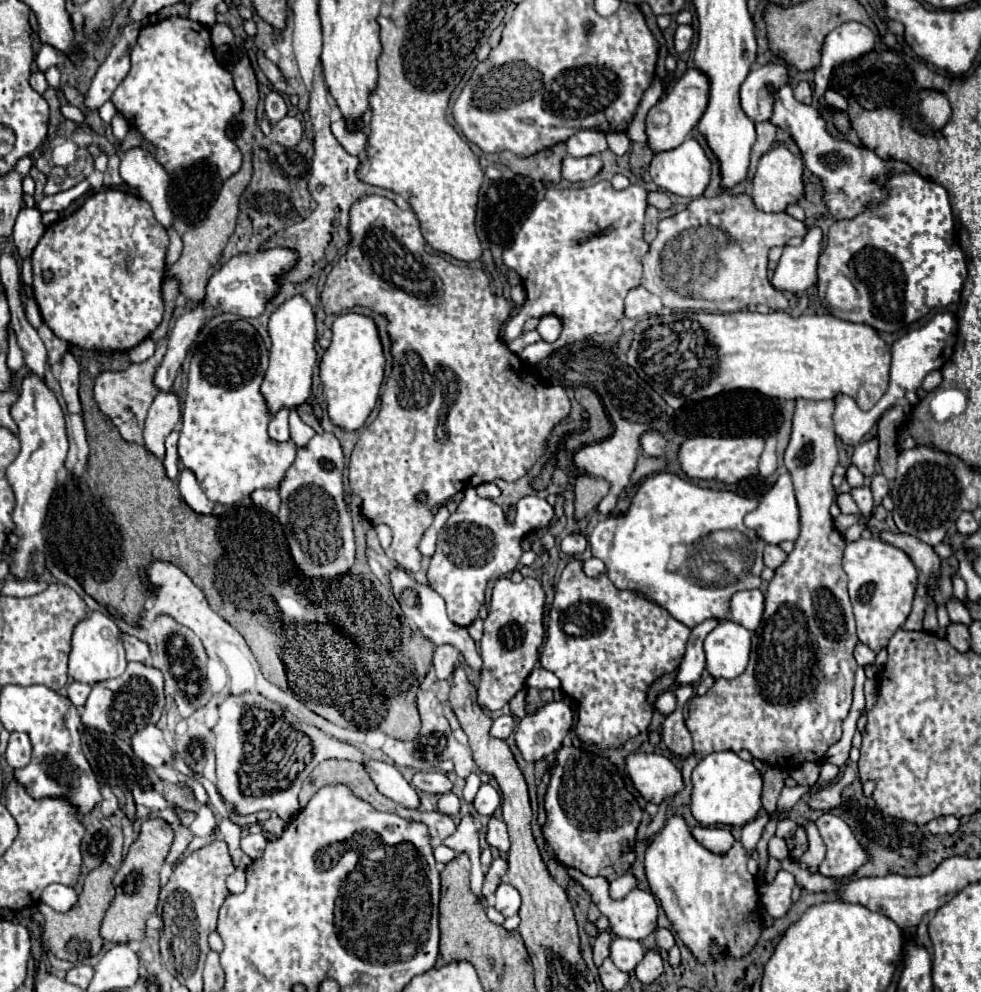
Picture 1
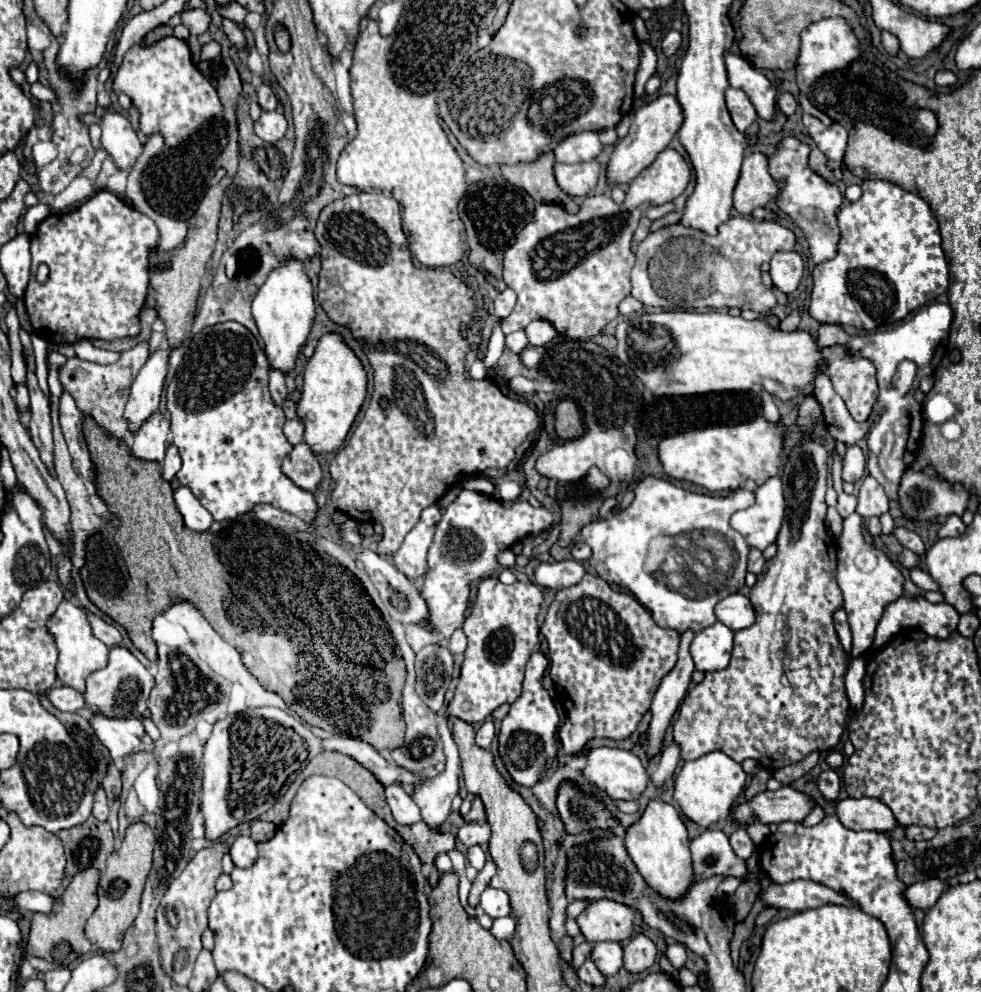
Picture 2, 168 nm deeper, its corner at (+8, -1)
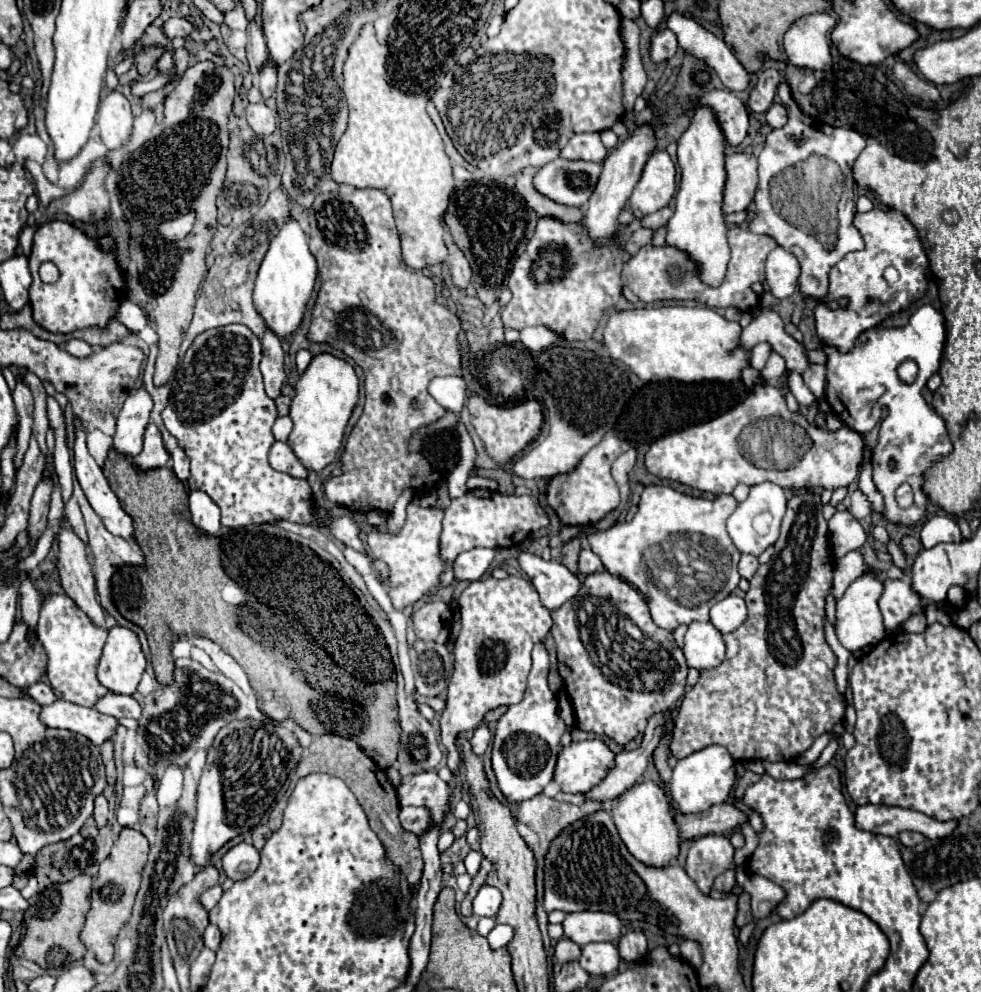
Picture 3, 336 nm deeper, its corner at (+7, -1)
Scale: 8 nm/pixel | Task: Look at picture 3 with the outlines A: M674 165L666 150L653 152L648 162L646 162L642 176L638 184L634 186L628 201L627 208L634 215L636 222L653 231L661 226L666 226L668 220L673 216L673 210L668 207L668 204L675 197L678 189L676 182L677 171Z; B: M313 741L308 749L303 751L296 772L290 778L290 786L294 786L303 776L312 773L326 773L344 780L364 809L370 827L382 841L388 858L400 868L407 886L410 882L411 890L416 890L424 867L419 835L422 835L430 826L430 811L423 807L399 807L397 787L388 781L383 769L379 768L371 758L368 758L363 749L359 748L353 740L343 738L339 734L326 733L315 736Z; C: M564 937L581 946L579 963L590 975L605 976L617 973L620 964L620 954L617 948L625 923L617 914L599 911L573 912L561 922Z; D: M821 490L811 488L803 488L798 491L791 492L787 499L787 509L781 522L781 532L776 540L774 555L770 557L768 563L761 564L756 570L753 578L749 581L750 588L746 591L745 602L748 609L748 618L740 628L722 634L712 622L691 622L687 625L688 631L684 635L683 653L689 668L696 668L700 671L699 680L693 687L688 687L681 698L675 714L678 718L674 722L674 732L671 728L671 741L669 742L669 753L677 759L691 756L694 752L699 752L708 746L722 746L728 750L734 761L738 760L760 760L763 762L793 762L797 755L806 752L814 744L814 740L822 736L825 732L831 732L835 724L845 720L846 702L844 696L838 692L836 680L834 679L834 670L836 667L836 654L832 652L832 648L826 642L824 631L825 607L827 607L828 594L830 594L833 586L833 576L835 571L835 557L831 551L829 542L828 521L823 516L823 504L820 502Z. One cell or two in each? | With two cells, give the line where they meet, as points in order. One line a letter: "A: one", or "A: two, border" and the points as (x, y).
A: two, border (667, 206), (648, 213), (639, 223)
B: two, border (399, 807), (398, 821), (400, 824), (408, 831), (418, 835)
C: two, border (615, 944), (603, 941), (585, 943), (581, 946)
D: two, border (723, 635), (725, 655), (722, 661), (715, 667), (700, 671)

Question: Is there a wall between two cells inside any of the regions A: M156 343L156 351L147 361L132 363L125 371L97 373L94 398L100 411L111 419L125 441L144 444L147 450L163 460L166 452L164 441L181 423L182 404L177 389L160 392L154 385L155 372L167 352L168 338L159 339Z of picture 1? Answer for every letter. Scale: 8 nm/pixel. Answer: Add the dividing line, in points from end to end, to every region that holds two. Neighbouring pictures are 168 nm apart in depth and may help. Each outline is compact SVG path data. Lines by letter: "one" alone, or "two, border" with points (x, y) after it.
A: two, border (160, 392), (154, 397), (146, 413), (142, 433), (144, 443)

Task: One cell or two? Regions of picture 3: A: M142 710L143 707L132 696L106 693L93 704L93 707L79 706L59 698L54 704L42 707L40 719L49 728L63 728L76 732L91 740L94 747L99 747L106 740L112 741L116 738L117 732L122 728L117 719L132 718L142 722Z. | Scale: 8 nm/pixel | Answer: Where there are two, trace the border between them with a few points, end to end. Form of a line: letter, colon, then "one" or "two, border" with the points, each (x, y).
A: two, border (93, 707), (101, 713), (113, 715), (116, 719)

